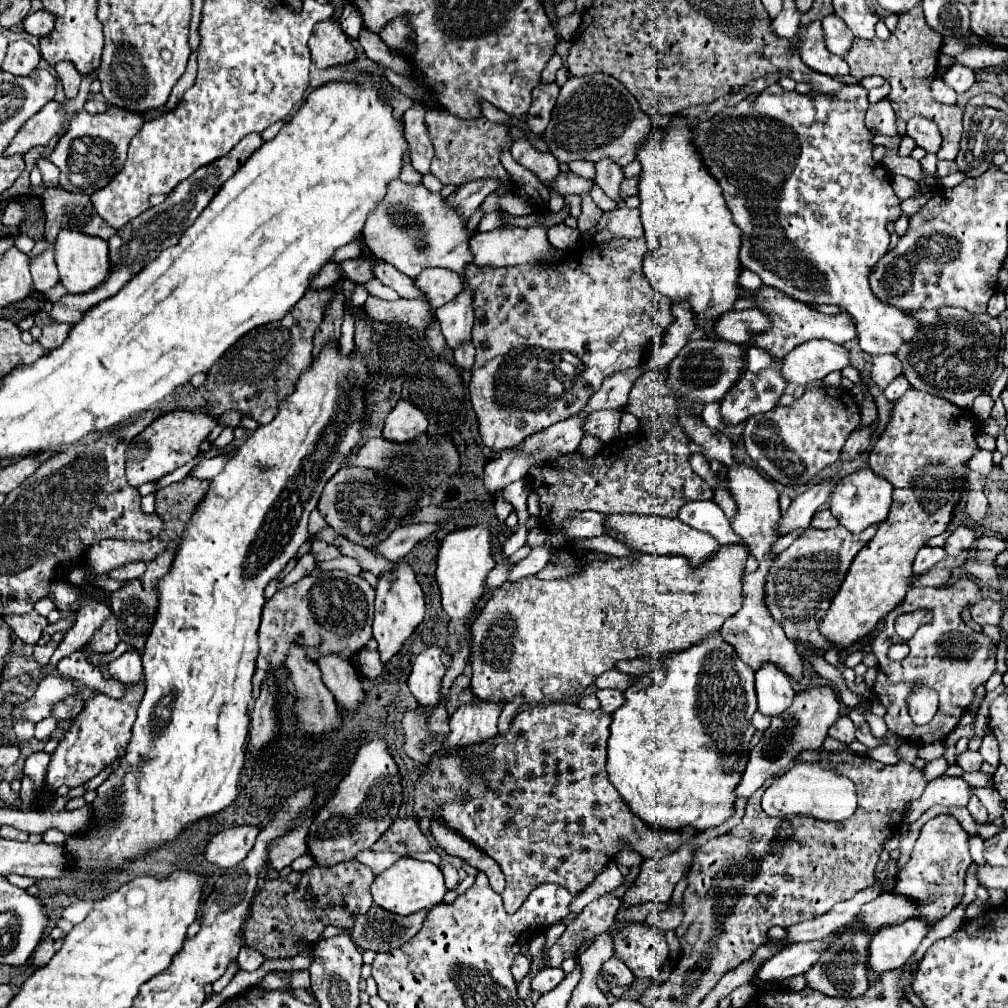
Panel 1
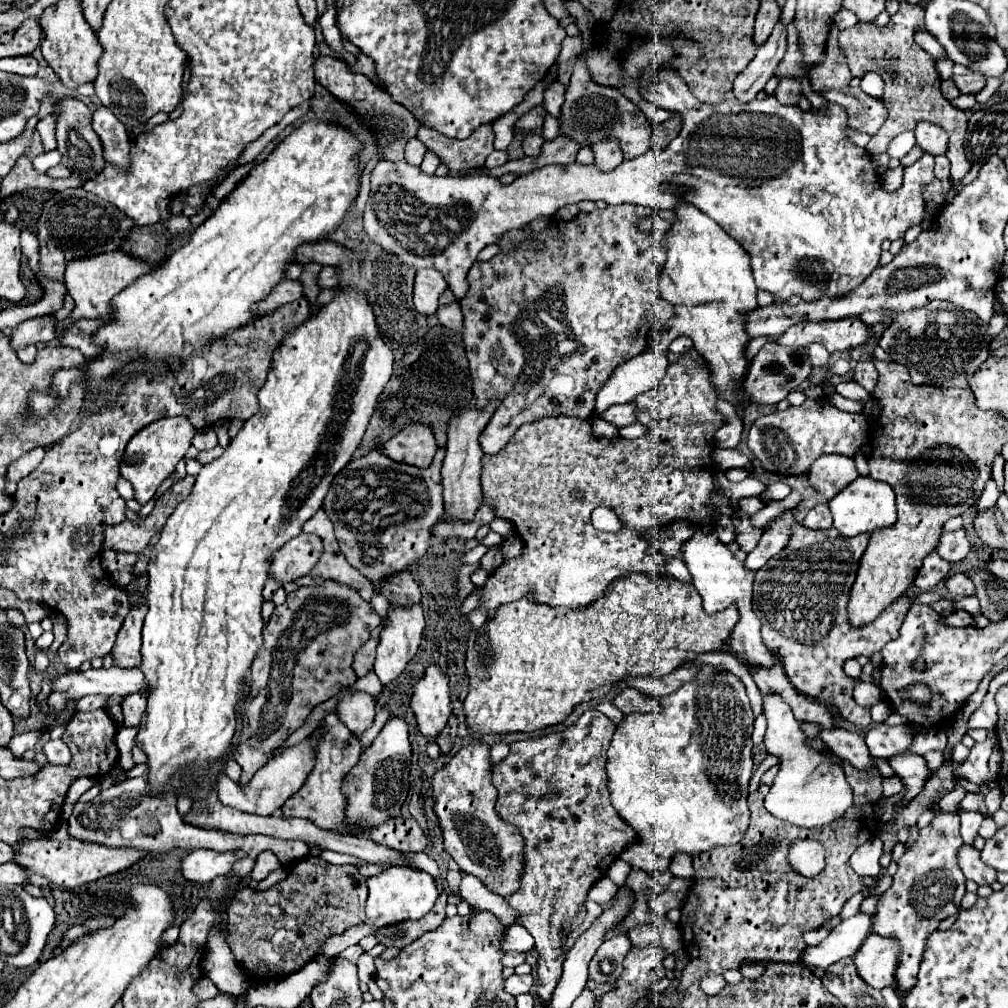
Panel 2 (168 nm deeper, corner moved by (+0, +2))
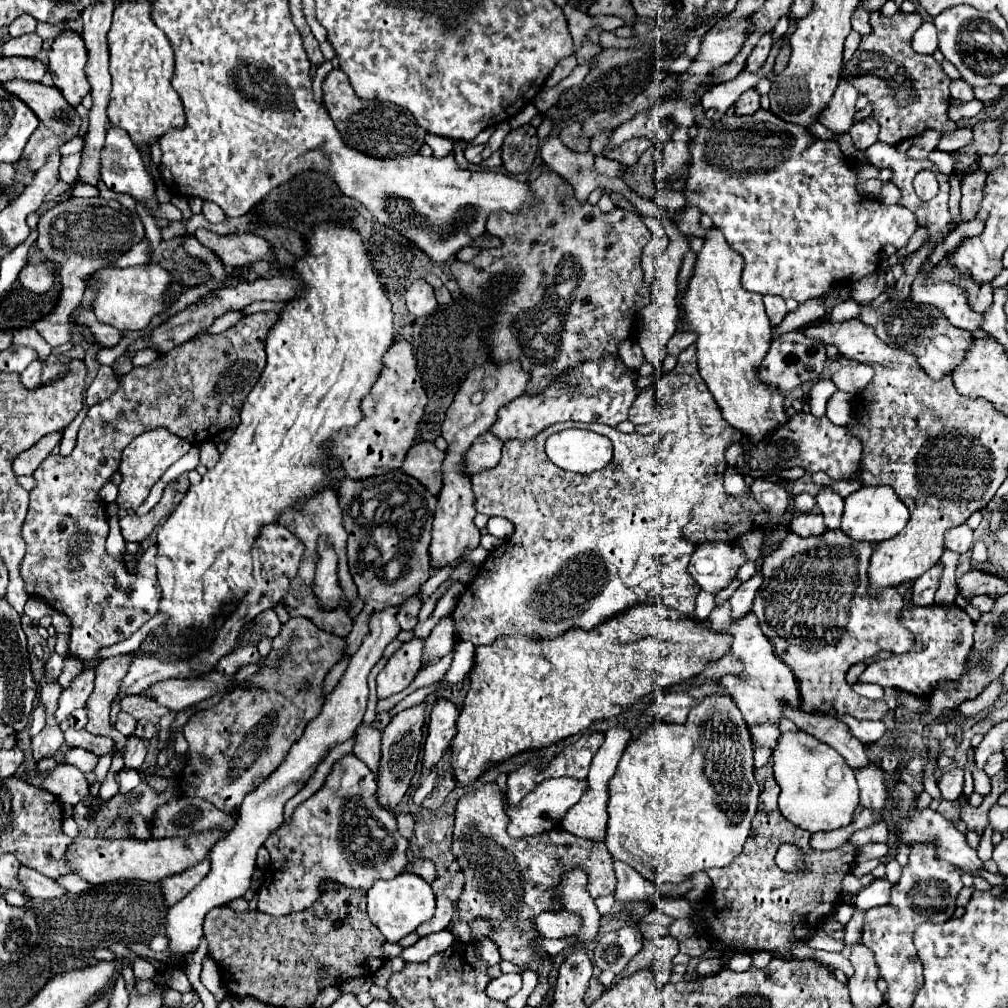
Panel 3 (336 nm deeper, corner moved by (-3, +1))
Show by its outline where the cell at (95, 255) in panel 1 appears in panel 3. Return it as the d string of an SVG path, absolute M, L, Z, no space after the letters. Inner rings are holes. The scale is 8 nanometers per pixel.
M143 264L143 266L123 268L123 270L103 268L89 282L95 282L99 286L97 300L93 302L95 316L101 322L111 324L119 330L131 330L131 332L145 330L155 316L165 314L169 310L169 304L165 298L171 286L171 276L165 268L157 264Z

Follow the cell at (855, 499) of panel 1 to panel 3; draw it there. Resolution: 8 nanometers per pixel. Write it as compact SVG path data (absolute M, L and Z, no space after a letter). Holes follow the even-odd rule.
M865 486L845 498L845 514L843 514L841 530L857 542L879 544L883 540L897 536L907 526L907 522L909 522L909 510L899 500L895 490L889 486L877 486L877 488Z

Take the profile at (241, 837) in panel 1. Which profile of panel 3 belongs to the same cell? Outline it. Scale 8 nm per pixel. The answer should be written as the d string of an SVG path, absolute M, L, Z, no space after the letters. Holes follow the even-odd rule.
M203 860L203 862L195 864L193 868L185 870L183 874L165 878L161 882L161 892L163 892L165 906L173 906L181 898L185 898L185 894L191 892L207 876L207 872L209 872L209 860Z

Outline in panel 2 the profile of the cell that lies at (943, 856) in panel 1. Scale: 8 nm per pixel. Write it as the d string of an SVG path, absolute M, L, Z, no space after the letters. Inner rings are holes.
M938 807L934 813L932 823L920 829L916 843L900 857L894 881L880 897L872 923L872 933L896 937L900 941L902 957L896 969L896 983L902 993L916 985L916 973L928 933L934 933L942 919L960 911L960 901L966 893L966 877L956 863L956 851L960 851L960 845L964 845L960 837L960 815L958 811L946 813Z

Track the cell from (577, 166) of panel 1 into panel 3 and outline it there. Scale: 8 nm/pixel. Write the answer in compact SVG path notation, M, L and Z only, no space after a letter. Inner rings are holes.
M601 132L601 134L595 134L593 138L591 138L591 154L595 154L595 156L599 156L601 152L603 152L603 148L607 146L607 142L609 142L609 134L607 132Z

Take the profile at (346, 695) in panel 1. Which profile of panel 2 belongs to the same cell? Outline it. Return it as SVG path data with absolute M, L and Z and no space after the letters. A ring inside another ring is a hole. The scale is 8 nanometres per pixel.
M340 687L338 695L338 717L358 737L372 725L374 697L364 691L352 691L352 687Z

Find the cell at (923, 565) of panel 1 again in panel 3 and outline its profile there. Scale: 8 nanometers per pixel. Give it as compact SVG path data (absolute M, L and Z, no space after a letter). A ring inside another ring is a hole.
M935 564L931 570L927 570L923 576L919 576L913 582L913 588L911 588L913 606L931 606L933 604L933 596L935 596L935 590L939 588L941 572L943 572L943 568L939 564Z

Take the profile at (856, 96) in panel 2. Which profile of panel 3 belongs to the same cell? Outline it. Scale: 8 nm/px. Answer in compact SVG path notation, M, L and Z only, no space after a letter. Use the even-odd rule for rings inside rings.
M867 118L867 120L859 122L859 124L853 124L851 138L853 138L855 148L867 150L867 146L871 146L871 144L877 142L877 132L879 132L879 126L875 124L873 118Z

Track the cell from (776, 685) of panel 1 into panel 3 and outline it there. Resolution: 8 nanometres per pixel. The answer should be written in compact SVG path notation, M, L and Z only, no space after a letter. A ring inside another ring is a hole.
M805 732L781 734L773 754L773 770L775 780L781 786L779 810L791 824L815 834L829 832L853 822L853 814L859 802L859 788L851 766L847 766L843 756L839 756L833 748Z

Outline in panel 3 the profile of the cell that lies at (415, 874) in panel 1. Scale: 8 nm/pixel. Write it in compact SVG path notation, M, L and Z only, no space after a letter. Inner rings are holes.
M403 872L395 880L379 880L367 892L369 920L381 930L387 942L399 942L405 934L417 930L419 924L427 922L435 914L435 894L431 886L417 874Z

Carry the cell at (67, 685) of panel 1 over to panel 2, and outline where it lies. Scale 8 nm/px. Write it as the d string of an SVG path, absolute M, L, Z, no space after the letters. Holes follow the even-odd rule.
M138 667L132 669L90 669L90 671L68 671L64 675L52 677L52 691L62 691L70 701L76 701L84 695L128 695L134 691L146 691L148 685Z

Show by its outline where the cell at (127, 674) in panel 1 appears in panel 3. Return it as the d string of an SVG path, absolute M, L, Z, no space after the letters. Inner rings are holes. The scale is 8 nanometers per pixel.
M129 736L127 738L127 750L123 754L125 760L125 768L129 770L139 770L143 760L145 760L145 746L143 740L139 740L137 736Z

